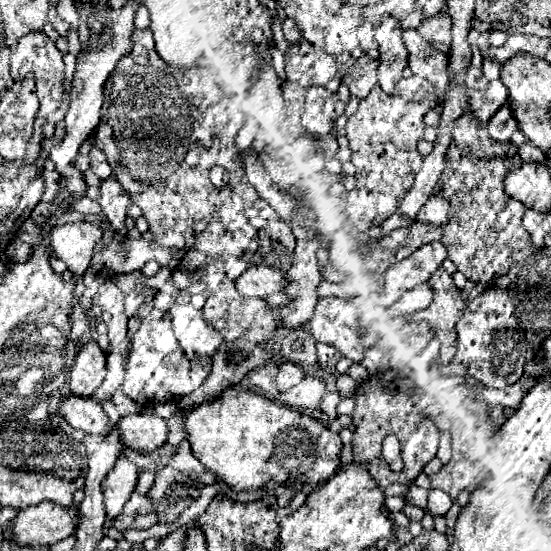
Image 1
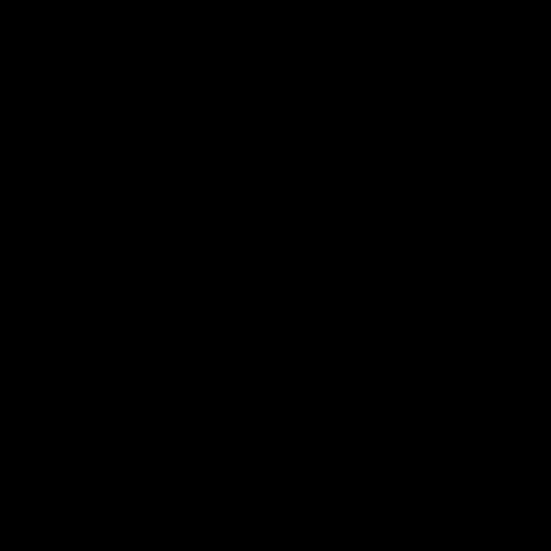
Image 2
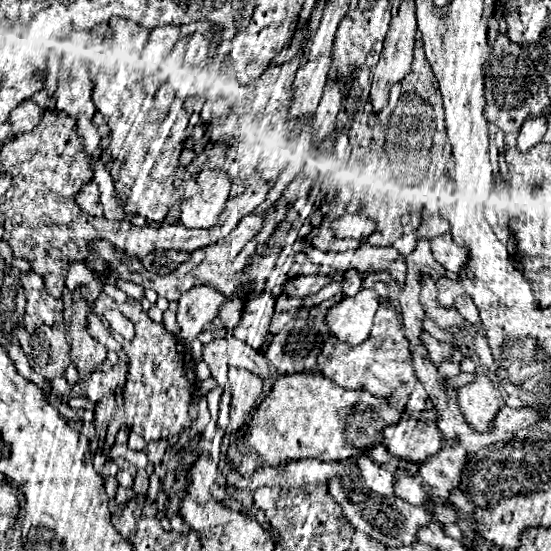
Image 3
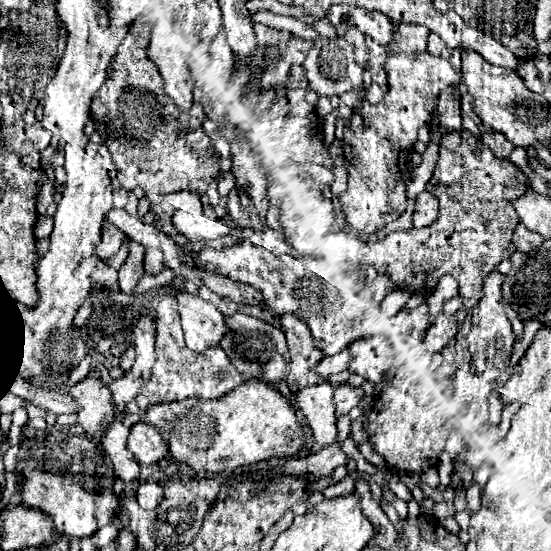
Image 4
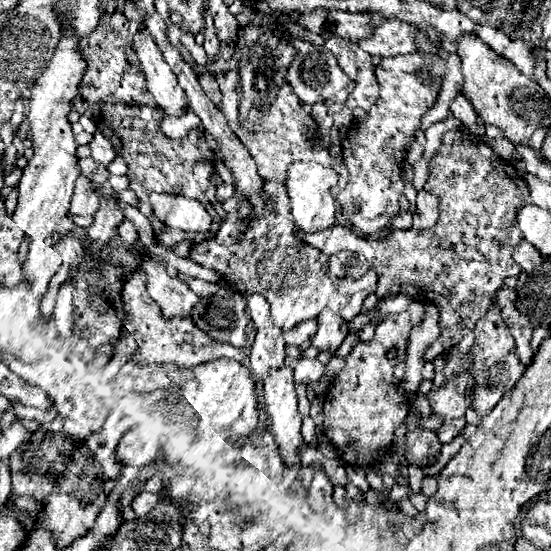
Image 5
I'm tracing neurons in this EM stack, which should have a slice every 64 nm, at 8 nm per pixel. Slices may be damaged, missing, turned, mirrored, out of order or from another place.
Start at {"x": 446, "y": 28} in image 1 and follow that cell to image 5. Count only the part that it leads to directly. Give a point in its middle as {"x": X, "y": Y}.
{"x": 396, "y": 39}

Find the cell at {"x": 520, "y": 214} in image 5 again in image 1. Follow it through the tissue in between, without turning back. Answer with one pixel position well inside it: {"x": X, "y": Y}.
{"x": 530, "y": 185}

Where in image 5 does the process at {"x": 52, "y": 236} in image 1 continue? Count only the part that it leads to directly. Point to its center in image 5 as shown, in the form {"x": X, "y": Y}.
{"x": 85, "y": 202}

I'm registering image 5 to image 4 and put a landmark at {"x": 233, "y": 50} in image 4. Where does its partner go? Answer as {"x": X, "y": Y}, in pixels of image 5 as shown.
{"x": 223, "y": 49}

